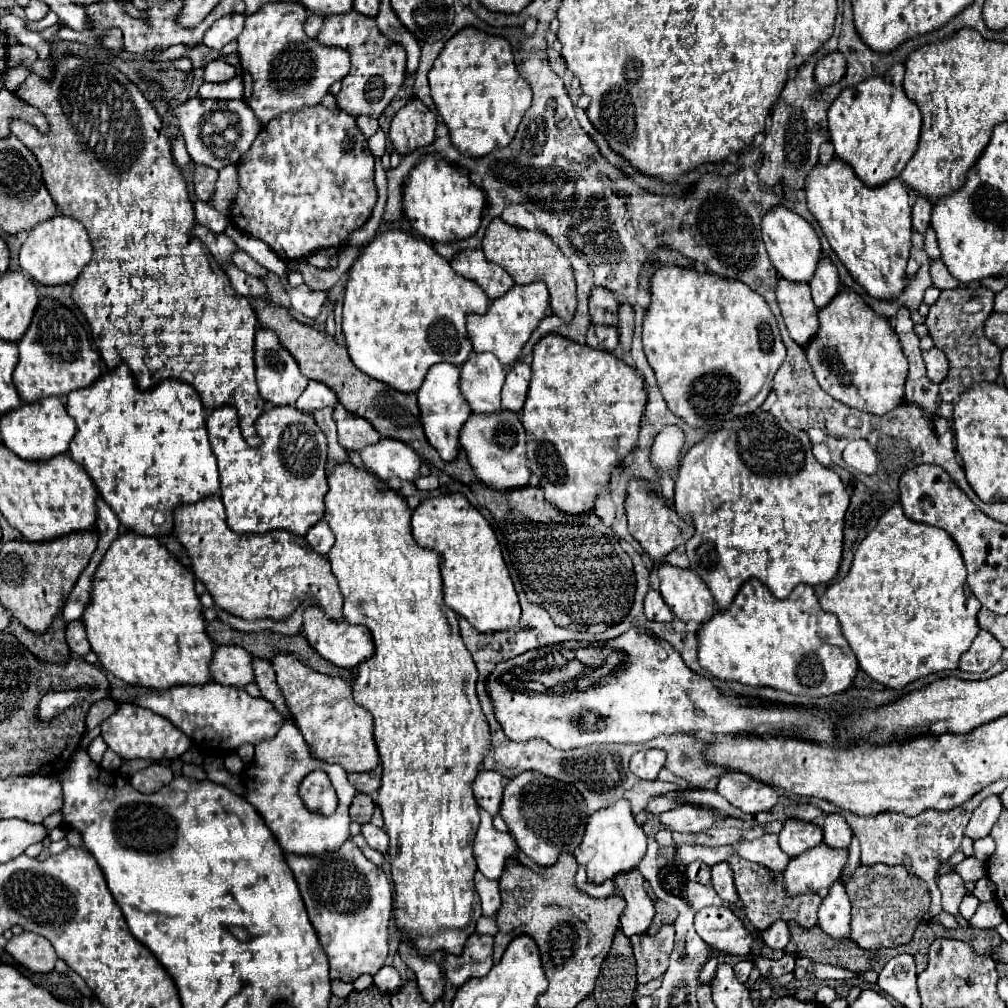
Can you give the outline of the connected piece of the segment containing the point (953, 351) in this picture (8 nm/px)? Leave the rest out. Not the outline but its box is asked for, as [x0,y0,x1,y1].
[926,287,1000,403]

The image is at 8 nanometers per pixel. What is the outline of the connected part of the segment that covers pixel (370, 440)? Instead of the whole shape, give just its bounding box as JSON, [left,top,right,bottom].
[334,403,380,451]

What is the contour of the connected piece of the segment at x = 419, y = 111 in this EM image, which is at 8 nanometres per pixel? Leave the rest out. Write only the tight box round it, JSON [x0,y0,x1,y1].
[390,97,436,155]

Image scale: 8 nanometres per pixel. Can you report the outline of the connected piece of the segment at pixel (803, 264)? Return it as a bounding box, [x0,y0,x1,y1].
[762,205,822,283]

